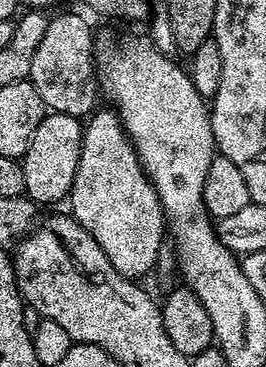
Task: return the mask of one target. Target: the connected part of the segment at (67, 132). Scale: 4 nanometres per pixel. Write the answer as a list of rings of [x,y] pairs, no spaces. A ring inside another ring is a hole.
[[[47,112],[46,118],[36,127],[28,151],[20,158],[26,184],[25,196],[35,206],[54,205],[57,201],[65,202],[70,196],[70,188],[76,179],[76,167],[80,163],[80,147],[84,125],[79,118],[63,113]]]

